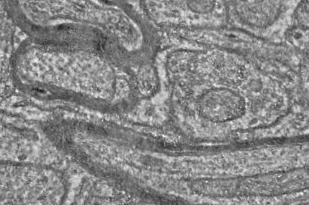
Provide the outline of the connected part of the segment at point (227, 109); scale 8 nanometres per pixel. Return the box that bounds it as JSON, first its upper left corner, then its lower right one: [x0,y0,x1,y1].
[167,47,291,141]

